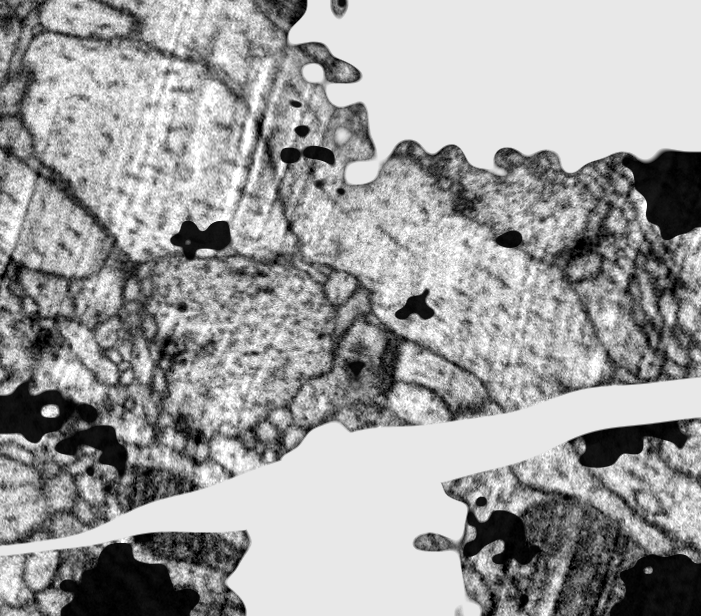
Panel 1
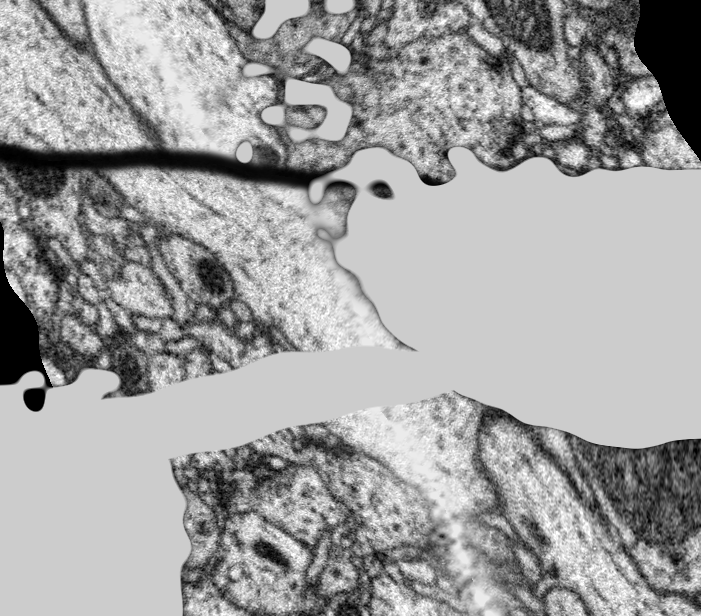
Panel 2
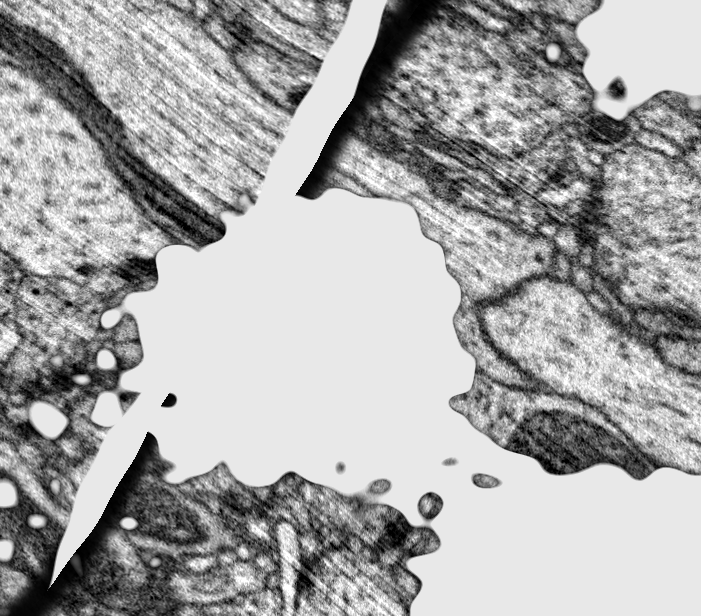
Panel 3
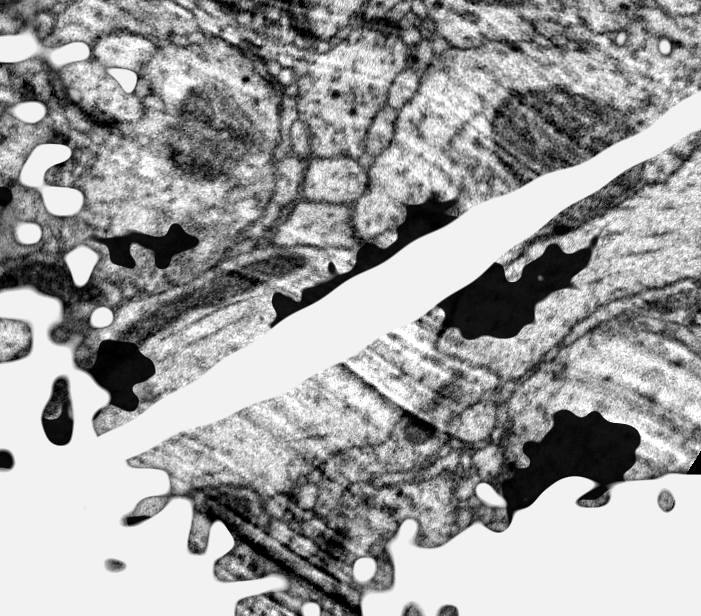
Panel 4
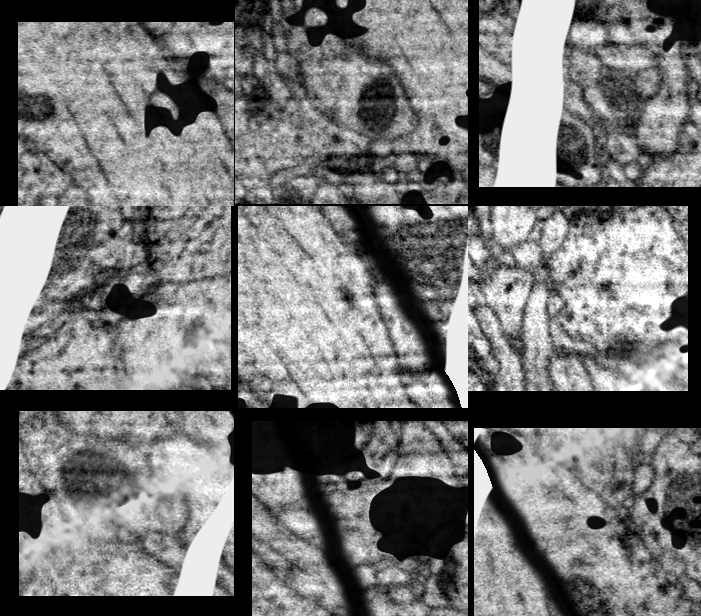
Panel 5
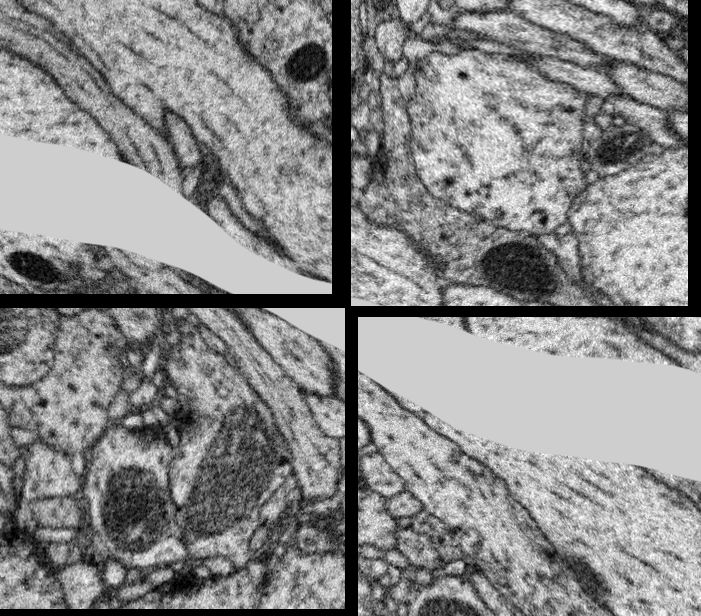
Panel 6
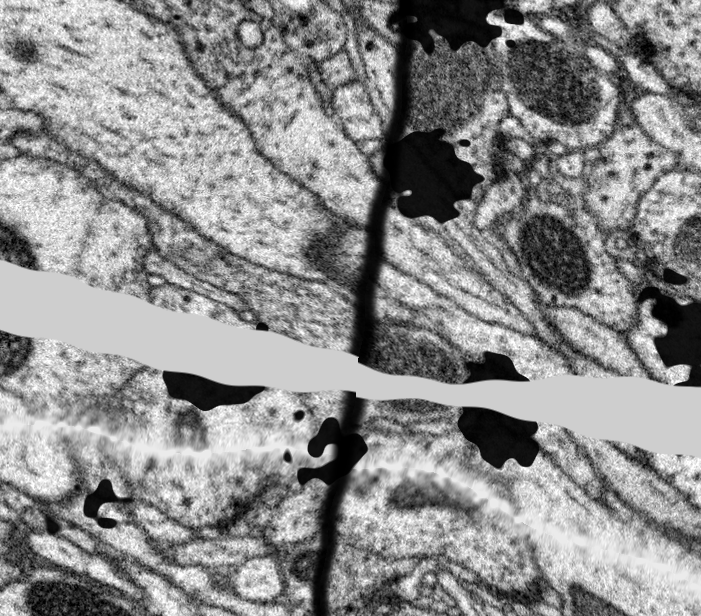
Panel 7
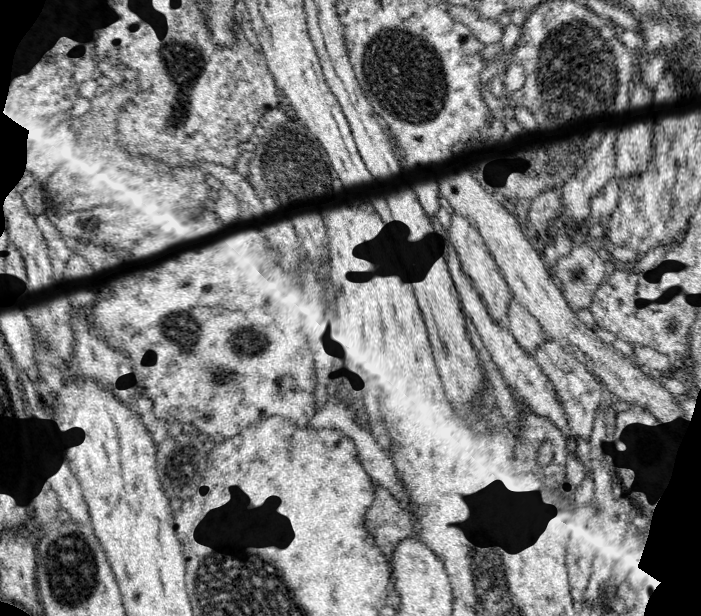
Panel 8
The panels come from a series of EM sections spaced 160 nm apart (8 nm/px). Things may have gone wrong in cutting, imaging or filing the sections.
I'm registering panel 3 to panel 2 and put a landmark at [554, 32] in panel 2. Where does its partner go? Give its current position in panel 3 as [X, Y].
[218, 555]

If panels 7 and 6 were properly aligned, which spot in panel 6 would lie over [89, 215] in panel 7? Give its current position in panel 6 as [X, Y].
[615, 281]

